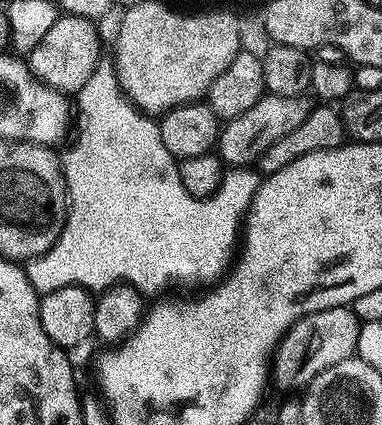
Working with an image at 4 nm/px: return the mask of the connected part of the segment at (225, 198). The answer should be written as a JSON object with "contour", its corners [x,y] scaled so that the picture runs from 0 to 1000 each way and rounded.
{"contour":[[[257,148],[238,184],[228,184],[228,193],[212,205],[209,216],[199,219],[196,235],[202,235],[202,322],[194,325],[191,341],[170,360],[162,355],[154,367],[160,412],[170,426],[175,454],[170,529],[147,569],[107,602],[107,649],[76,654],[76,661],[92,664],[92,673],[118,668],[113,692],[141,687],[157,678],[217,678],[236,689],[262,692],[319,664],[372,692],[387,692],[387,687],[411,687],[419,678],[437,675],[450,659],[466,659],[474,668],[505,668],[513,659],[558,659],[565,649],[584,647],[599,609],[610,602],[610,581],[620,574],[620,544],[628,536],[634,544],[636,520],[654,492],[665,487],[675,461],[675,407],[670,402],[662,407],[662,400],[649,393],[615,395],[586,407],[579,440],[558,459],[503,461],[490,456],[490,447],[479,447],[479,428],[469,428],[466,379],[437,353],[437,344],[427,344],[419,289],[398,271],[372,264],[327,224],[327,214],[317,209],[317,195],[306,188],[306,162],[293,148]]]}

